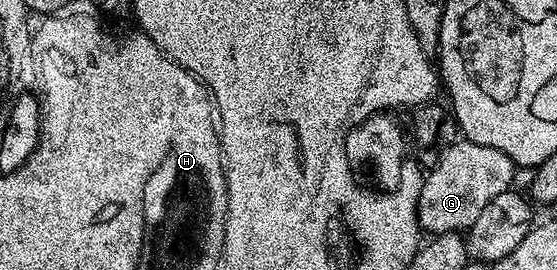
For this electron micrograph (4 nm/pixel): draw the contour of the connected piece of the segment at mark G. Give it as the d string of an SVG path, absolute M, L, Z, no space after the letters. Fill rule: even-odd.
M464 138L458 139L457 143L447 146L447 150L441 152L439 162L434 168L428 169L421 185L421 197L417 200L417 222L422 229L429 234L440 234L442 232L457 232L468 230L483 214L487 202L491 198L499 198L499 194L510 191L514 187L513 172L515 165L503 150L495 150L491 146L479 146L475 142Z

